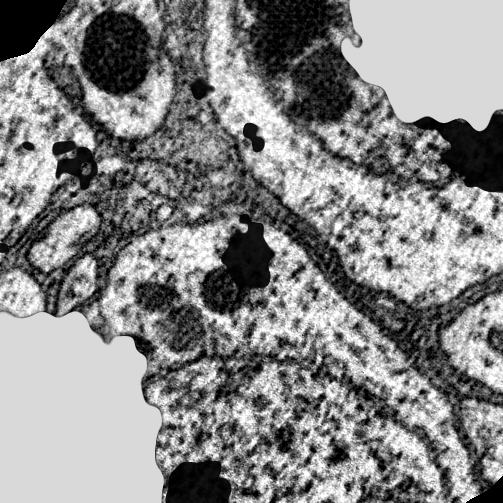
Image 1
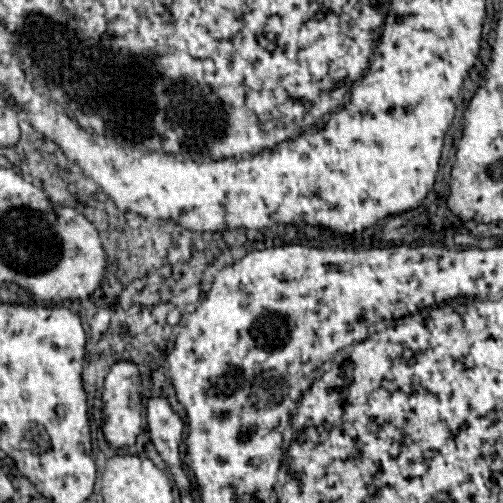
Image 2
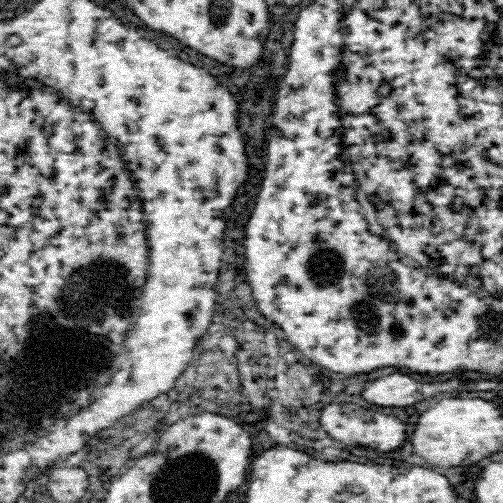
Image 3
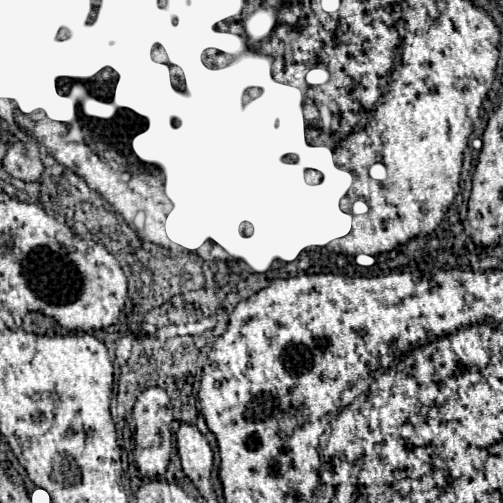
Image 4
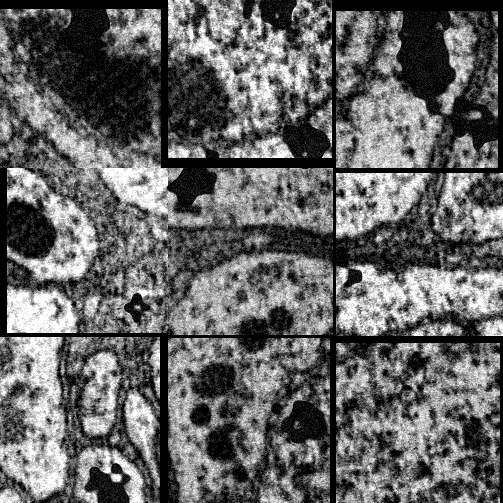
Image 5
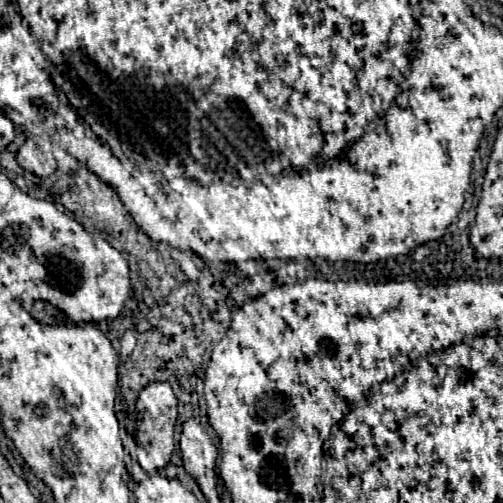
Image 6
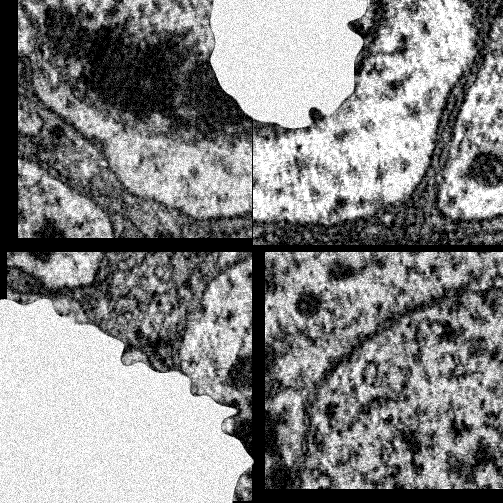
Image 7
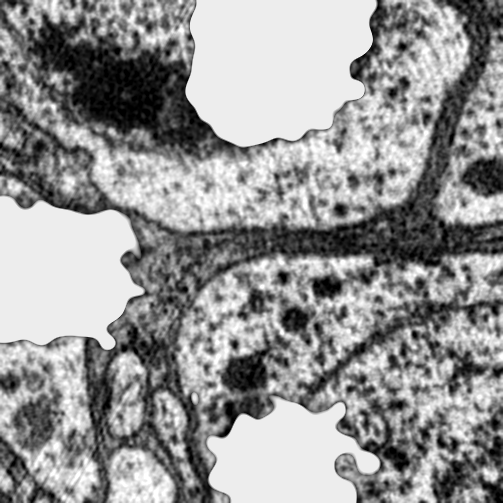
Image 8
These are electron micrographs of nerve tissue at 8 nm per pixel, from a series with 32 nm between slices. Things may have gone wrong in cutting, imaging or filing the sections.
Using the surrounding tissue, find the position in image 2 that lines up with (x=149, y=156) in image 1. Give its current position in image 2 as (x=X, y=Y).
(x=123, y=289)

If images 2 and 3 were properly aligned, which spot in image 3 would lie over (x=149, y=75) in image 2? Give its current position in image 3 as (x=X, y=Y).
(x=49, y=329)

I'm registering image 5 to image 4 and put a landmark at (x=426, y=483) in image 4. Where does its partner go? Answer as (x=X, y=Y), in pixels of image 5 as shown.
(x=372, y=475)

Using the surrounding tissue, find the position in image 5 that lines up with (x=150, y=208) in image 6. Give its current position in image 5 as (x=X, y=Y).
(x=118, y=171)

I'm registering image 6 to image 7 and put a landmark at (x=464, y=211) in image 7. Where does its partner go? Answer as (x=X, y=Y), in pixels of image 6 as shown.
(x=495, y=249)

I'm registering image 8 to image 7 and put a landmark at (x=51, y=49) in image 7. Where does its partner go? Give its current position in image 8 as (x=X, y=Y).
(x=33, y=63)

